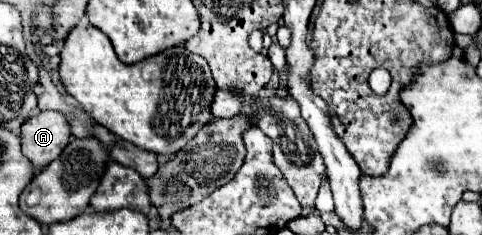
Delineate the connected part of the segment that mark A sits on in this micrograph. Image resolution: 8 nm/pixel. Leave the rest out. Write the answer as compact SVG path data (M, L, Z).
M41 112L21 126L21 150L35 170L43 170L59 158L69 136L69 124L61 112Z

